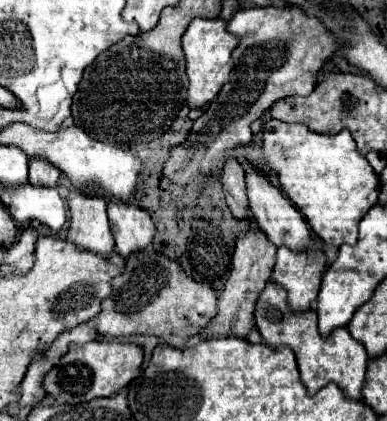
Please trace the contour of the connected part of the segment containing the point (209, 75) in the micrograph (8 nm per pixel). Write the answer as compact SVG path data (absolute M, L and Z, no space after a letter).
M193 18L187 32L183 34L183 52L187 58L187 76L189 76L189 92L187 104L191 108L203 108L211 102L221 88L229 82L229 74L233 70L231 52L237 46L237 36L227 32L227 22L221 18Z

